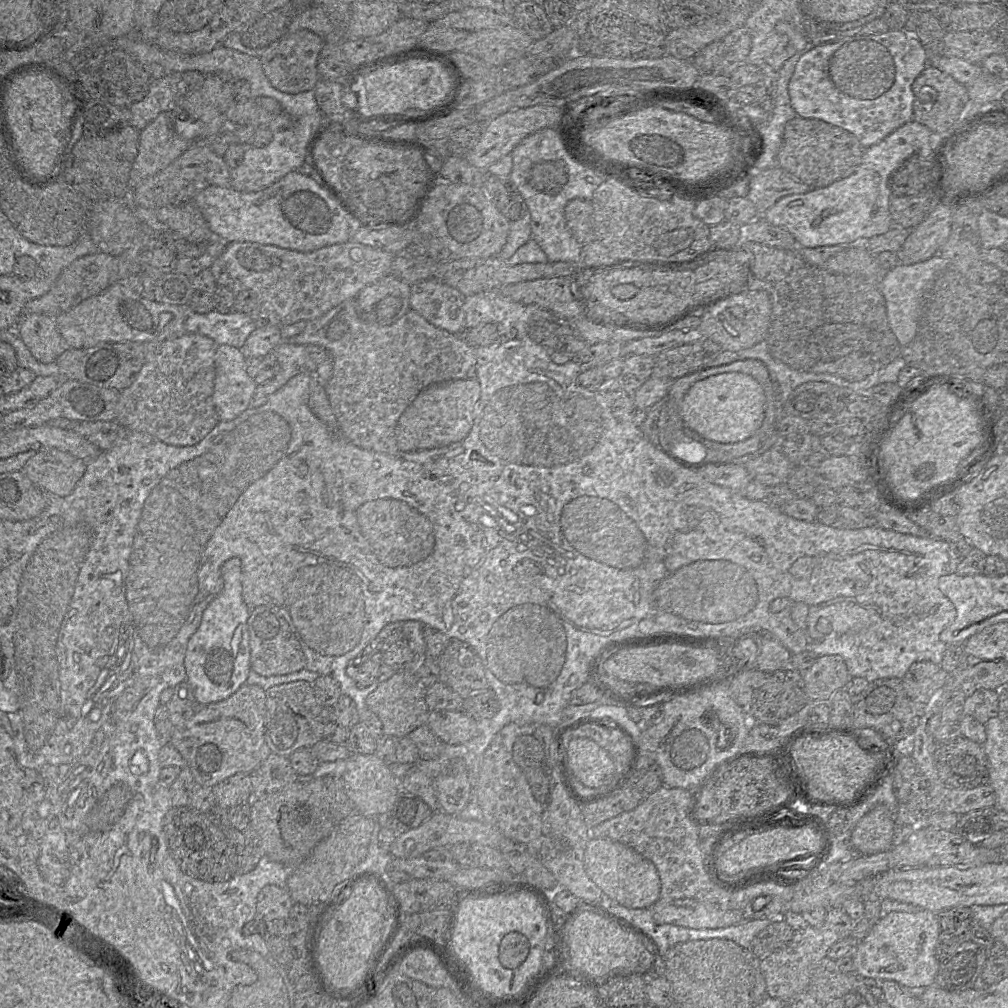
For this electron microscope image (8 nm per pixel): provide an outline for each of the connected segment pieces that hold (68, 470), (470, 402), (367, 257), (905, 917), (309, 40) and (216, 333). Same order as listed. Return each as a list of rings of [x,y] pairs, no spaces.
[[[49,448],[29,458],[21,471],[44,493],[65,497],[84,475],[86,463],[68,452]]]
[[[476,378],[451,380],[423,389],[396,425],[399,450],[412,452],[439,448],[464,440],[473,426],[474,408],[480,395],[481,387]]]
[[[353,240],[311,252],[299,252],[259,243],[231,242],[227,243],[224,253],[218,259],[221,259],[231,277],[239,279],[245,288],[253,291],[258,300],[275,311],[286,326],[301,320],[319,318],[340,303],[355,298],[364,287],[390,273],[396,255]]]
[[[928,910],[915,913],[883,914],[853,951],[854,973],[862,978],[895,981],[906,989],[925,989],[935,985],[940,968],[937,942],[941,934],[938,914]]]
[[[301,29],[290,34],[272,52],[260,57],[264,73],[273,87],[289,94],[313,90],[320,80],[317,59],[324,44],[325,41],[316,33]]]
[[[190,309],[185,321],[186,332],[207,336],[218,345],[225,344],[239,349],[256,327],[250,314],[235,310],[220,313],[214,309],[206,314],[199,314]]]

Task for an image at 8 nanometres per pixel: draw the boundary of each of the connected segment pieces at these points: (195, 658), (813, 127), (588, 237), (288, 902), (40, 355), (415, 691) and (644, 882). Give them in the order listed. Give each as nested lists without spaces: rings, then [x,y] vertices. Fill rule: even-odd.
[[[231,558],[221,567],[223,588],[203,612],[201,623],[191,636],[185,655],[186,681],[191,685],[198,706],[215,703],[228,698],[241,686],[247,684],[251,671],[251,652],[248,618],[251,609],[242,597],[242,566],[239,558]]]
[[[796,116],[785,124],[783,142],[777,154],[778,166],[798,177],[812,188],[828,186],[851,175],[864,151],[849,131],[815,118]]]
[[[575,198],[565,207],[565,220],[570,233],[581,244],[593,241],[593,206],[591,200]]]
[[[268,884],[257,896],[257,915],[267,920],[289,917],[294,902],[286,887]]]
[[[23,313],[14,328],[32,355],[45,364],[55,362],[64,349],[68,348],[54,318]]]
[[[403,669],[395,672],[388,680],[380,683],[367,696],[367,708],[379,717],[383,725],[384,735],[399,740],[419,726],[426,725],[430,712],[426,703],[426,689],[420,684],[415,675],[409,673],[408,669]]]
[[[591,837],[584,852],[584,868],[606,897],[628,908],[651,908],[660,899],[660,878],[655,865],[625,844]]]

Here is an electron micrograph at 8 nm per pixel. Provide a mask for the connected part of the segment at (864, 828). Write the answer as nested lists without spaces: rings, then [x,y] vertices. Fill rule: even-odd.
[[[884,804],[875,806],[855,825],[851,845],[858,855],[873,855],[889,850],[894,835],[895,813]]]

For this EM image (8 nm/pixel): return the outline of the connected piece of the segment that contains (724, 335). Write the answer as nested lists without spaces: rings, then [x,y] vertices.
[[[744,290],[716,303],[703,315],[698,329],[705,338],[718,343],[723,350],[738,351],[765,340],[771,323],[772,303],[765,290]]]

